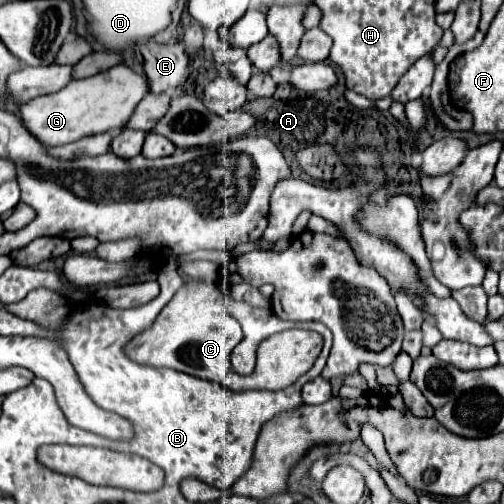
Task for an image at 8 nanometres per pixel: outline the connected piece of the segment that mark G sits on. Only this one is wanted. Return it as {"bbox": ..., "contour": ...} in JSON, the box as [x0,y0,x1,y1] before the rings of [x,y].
{"bbox":[19,64,147,146],"contour":[[[119,64],[91,78],[71,80],[63,90],[55,94],[33,98],[31,102],[19,106],[19,116],[27,132],[35,136],[43,146],[63,146],[91,134],[121,130],[147,92],[147,78],[135,74],[125,64]]]}

